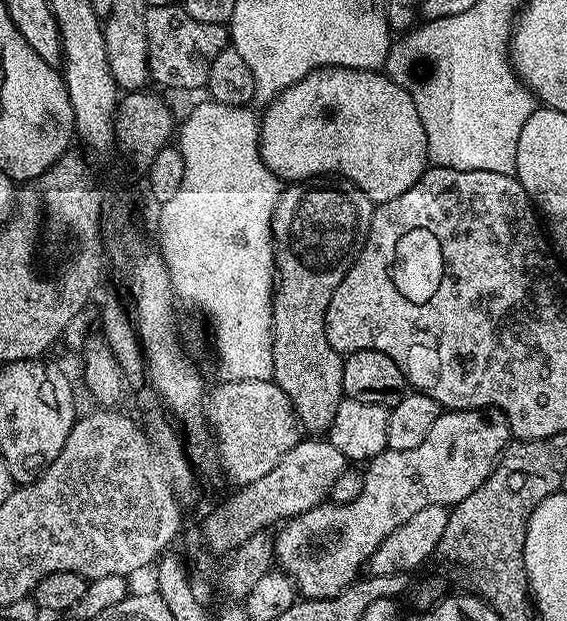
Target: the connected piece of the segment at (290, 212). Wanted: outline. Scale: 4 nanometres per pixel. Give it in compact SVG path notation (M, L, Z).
M302 181L281 188L272 217L276 290L272 309L272 361L268 364L273 382L288 397L306 433L329 432L330 422L344 398L342 361L326 336L326 310L336 285L360 257L375 204L318 203L314 183Z

